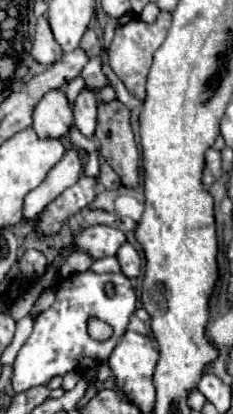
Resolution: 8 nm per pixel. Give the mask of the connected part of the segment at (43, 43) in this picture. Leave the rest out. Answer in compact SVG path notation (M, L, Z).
M39 18L37 22L37 34L35 34L35 40L33 40L33 50L31 50L31 56L41 62L41 64L55 64L57 60L61 60L63 56L63 50L61 46L55 42L53 34L51 34L51 28L49 28L49 22L47 18Z

